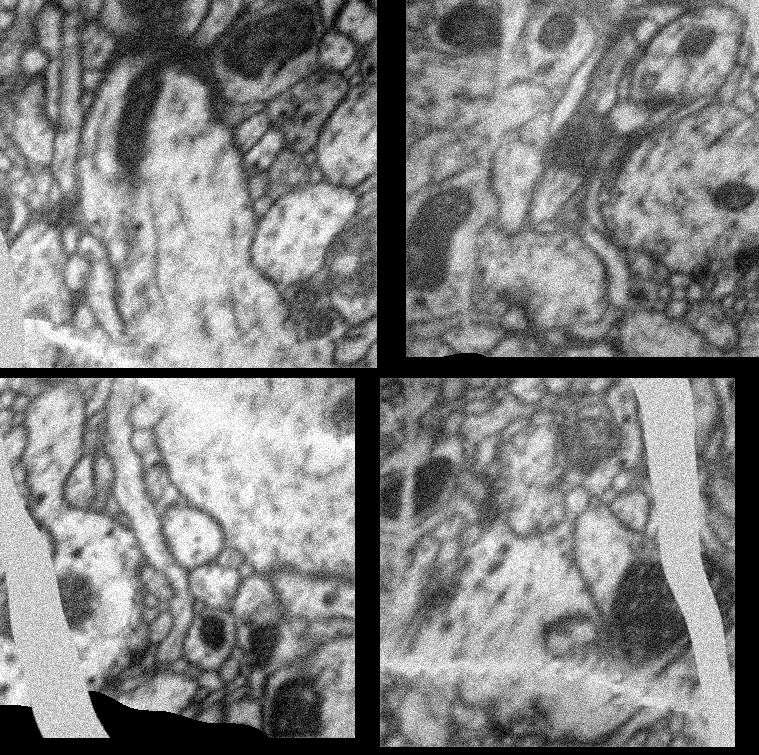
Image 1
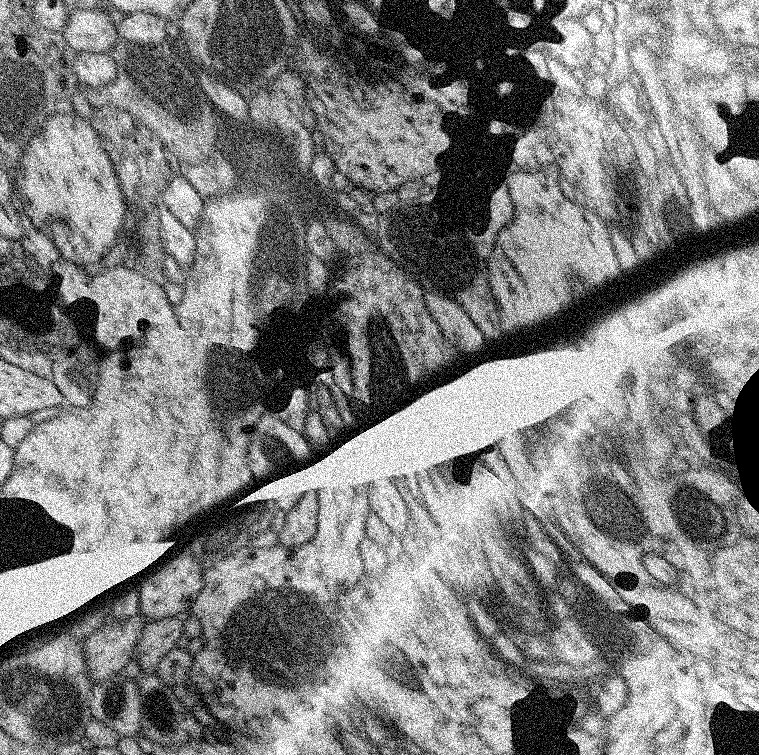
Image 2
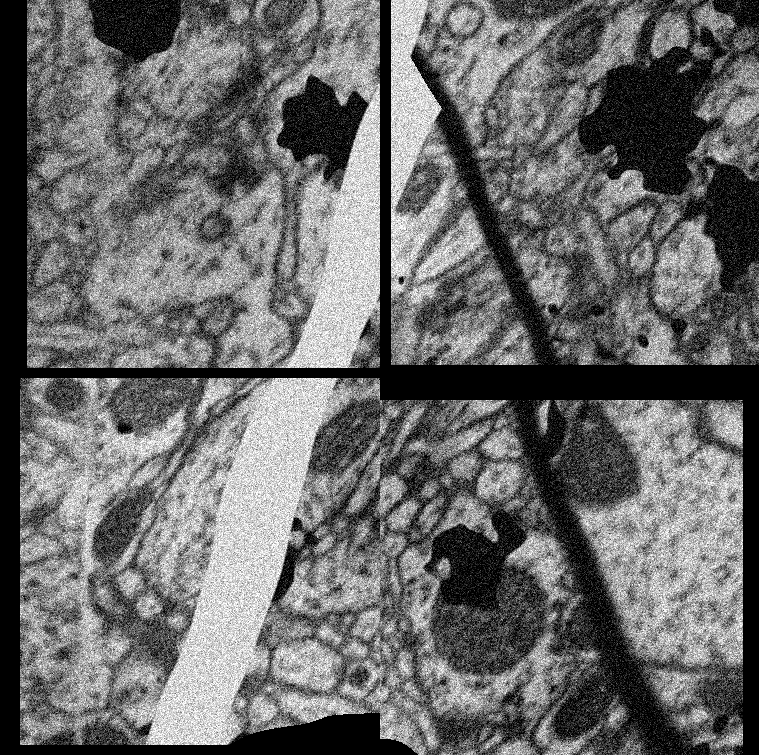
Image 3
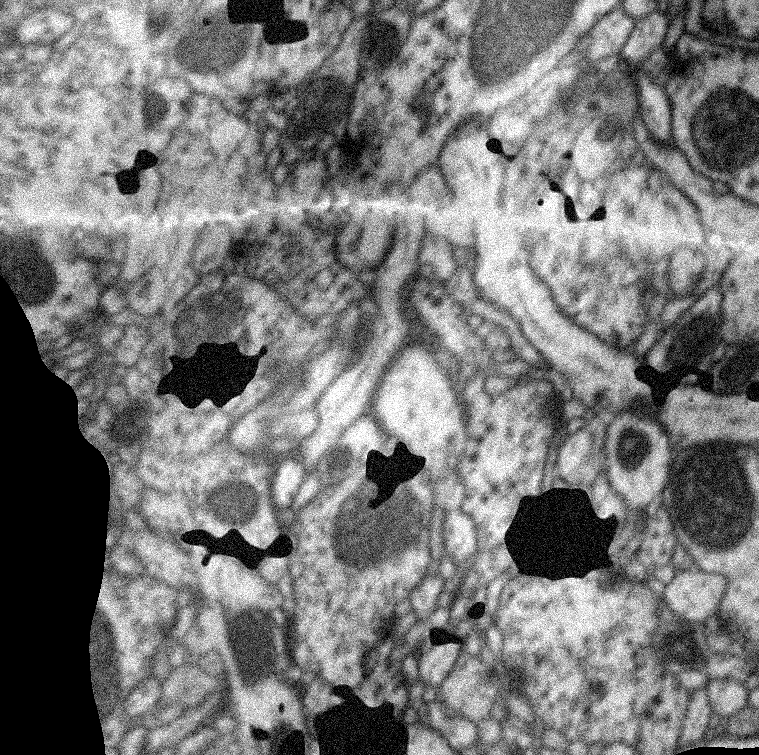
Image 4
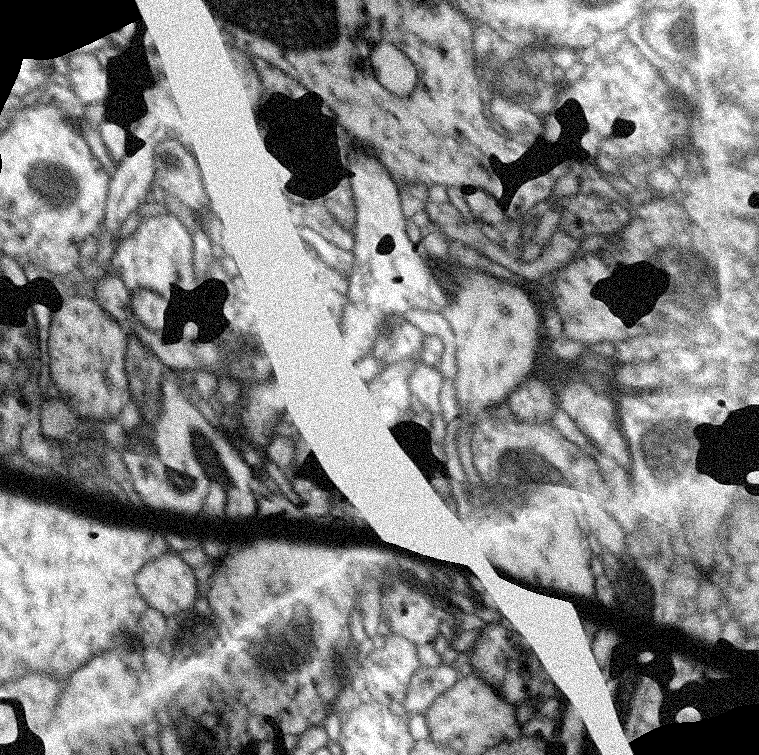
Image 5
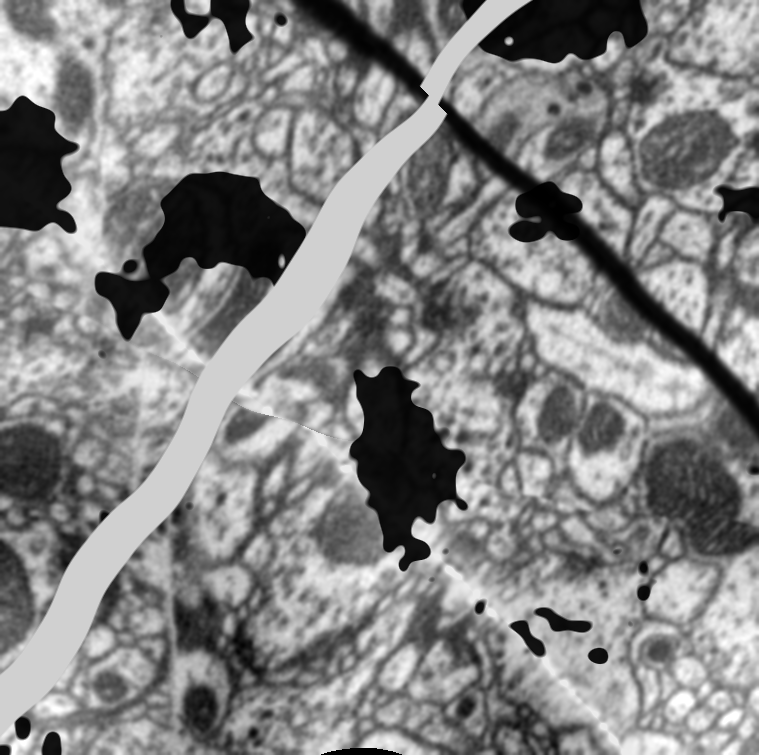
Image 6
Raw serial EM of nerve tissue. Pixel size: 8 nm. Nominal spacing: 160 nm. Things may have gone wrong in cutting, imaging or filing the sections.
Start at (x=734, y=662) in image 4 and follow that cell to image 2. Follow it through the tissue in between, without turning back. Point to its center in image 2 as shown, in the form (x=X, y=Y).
(x=155, y=641)

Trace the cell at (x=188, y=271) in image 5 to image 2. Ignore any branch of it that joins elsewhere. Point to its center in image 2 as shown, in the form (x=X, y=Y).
(x=178, y=197)

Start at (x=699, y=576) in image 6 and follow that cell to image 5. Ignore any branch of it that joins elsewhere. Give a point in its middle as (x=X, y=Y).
(x=167, y=584)

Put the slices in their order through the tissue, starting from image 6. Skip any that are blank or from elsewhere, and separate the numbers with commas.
6, 4, 5, 3, 2, 1

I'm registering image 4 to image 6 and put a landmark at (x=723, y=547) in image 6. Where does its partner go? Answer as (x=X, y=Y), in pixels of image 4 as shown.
(x=730, y=552)

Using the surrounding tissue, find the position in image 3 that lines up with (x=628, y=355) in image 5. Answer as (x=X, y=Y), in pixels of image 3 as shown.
(x=210, y=308)

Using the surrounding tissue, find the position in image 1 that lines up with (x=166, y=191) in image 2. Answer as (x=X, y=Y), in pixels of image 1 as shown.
(x=261, y=135)

